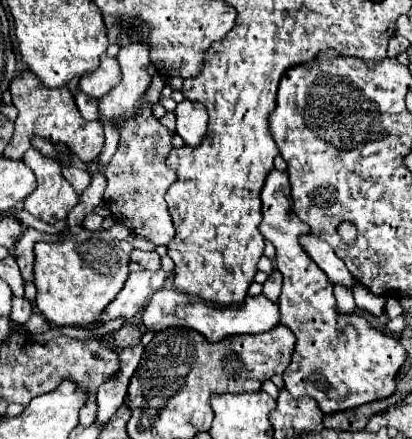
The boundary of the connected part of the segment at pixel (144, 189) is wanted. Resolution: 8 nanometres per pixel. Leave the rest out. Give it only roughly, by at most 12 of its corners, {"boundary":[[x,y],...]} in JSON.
{"boundary":[[121,47],[99,99],[123,121],[103,199],[133,235],[167,245],[173,133],[145,101],[149,47]]}

